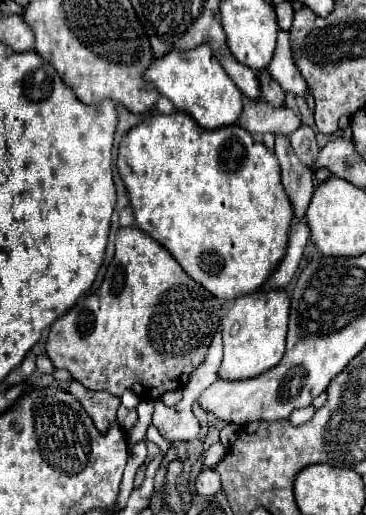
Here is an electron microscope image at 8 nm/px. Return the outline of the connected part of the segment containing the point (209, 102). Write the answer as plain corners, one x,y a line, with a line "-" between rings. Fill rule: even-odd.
200,45
190,51
172,51
168,57
156,59
144,73
144,79
152,83
164,97
168,97
176,109
192,113
196,123
204,129
234,125
242,115
242,93
226,75
220,61
216,61
208,45

